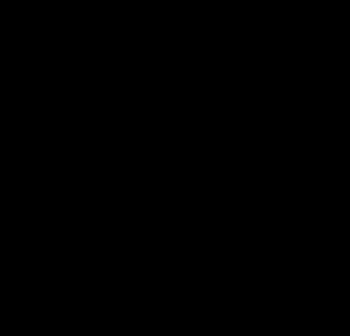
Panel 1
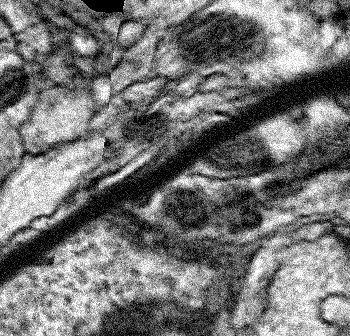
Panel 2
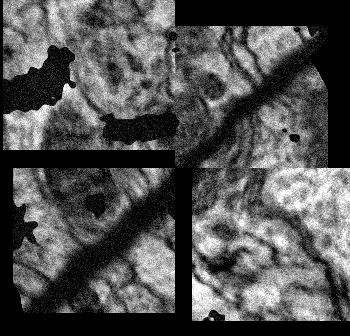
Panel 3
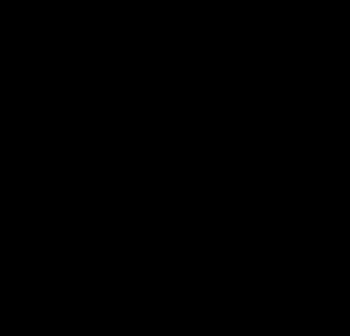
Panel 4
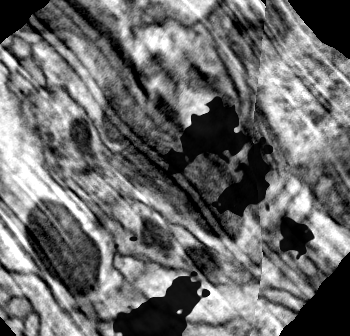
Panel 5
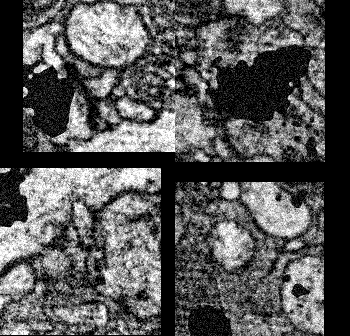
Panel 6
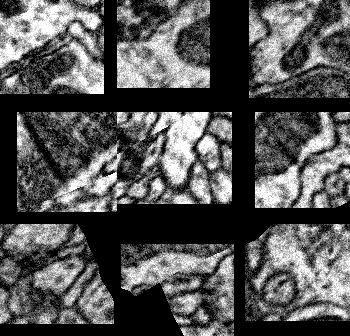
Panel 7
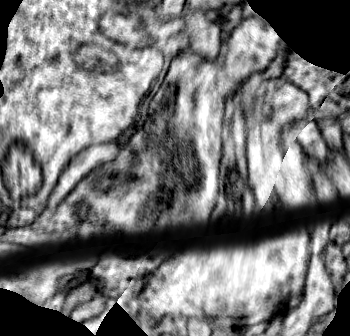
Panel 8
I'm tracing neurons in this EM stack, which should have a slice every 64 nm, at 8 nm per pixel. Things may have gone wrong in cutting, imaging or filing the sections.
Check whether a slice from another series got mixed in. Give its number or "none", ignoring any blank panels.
6

